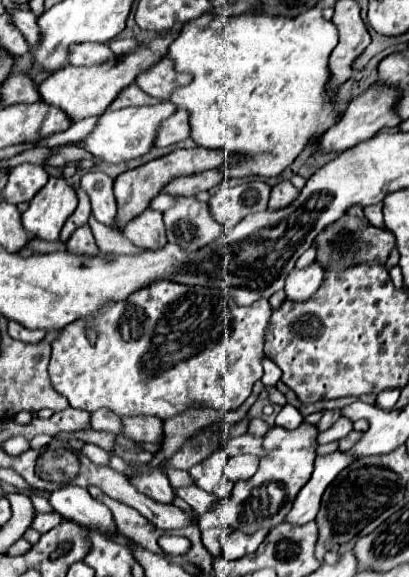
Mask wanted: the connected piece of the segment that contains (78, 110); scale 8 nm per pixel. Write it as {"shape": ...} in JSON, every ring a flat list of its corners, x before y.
{"shape":[[171,31,163,37,159,35,147,43,141,43,137,47,137,51,127,53,123,57,109,59,109,61,95,65,95,67,67,65,67,67,55,71,47,81,43,81,39,85,41,99,45,103,51,103,51,105,63,109,73,121,79,121,79,119,85,119,91,115,103,115,103,111,115,101,115,97,139,77,139,73,151,69,155,63,159,63,159,59,163,59,167,55,167,47,171,45,171,41,175,37,177,37,177,31]]}

